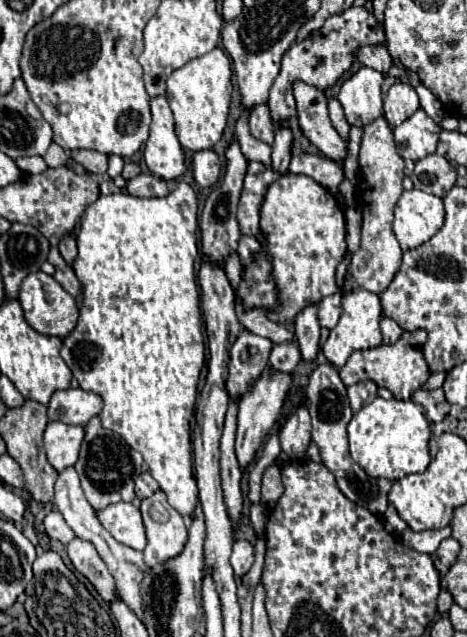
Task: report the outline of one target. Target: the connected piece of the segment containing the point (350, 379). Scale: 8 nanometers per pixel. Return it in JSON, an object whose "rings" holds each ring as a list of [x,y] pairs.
{"rings":[[[415,330],[415,332],[403,332],[403,336],[393,346],[381,344],[371,350],[357,350],[349,356],[347,364],[343,368],[339,368],[339,376],[345,386],[353,386],[361,380],[371,380],[377,386],[387,388],[395,398],[407,400],[429,378],[429,368],[423,360],[423,352],[421,352],[425,340],[427,340],[427,332]]]}

